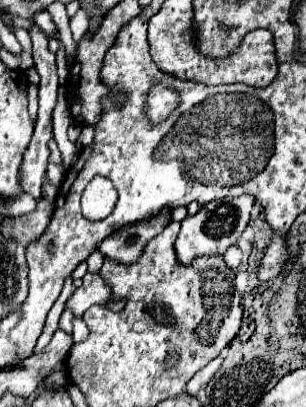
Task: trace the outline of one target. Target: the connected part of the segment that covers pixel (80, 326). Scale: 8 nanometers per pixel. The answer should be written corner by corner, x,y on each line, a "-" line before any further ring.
74,317
73,319
73,341
81,342
85,340
89,335
89,330
82,317

